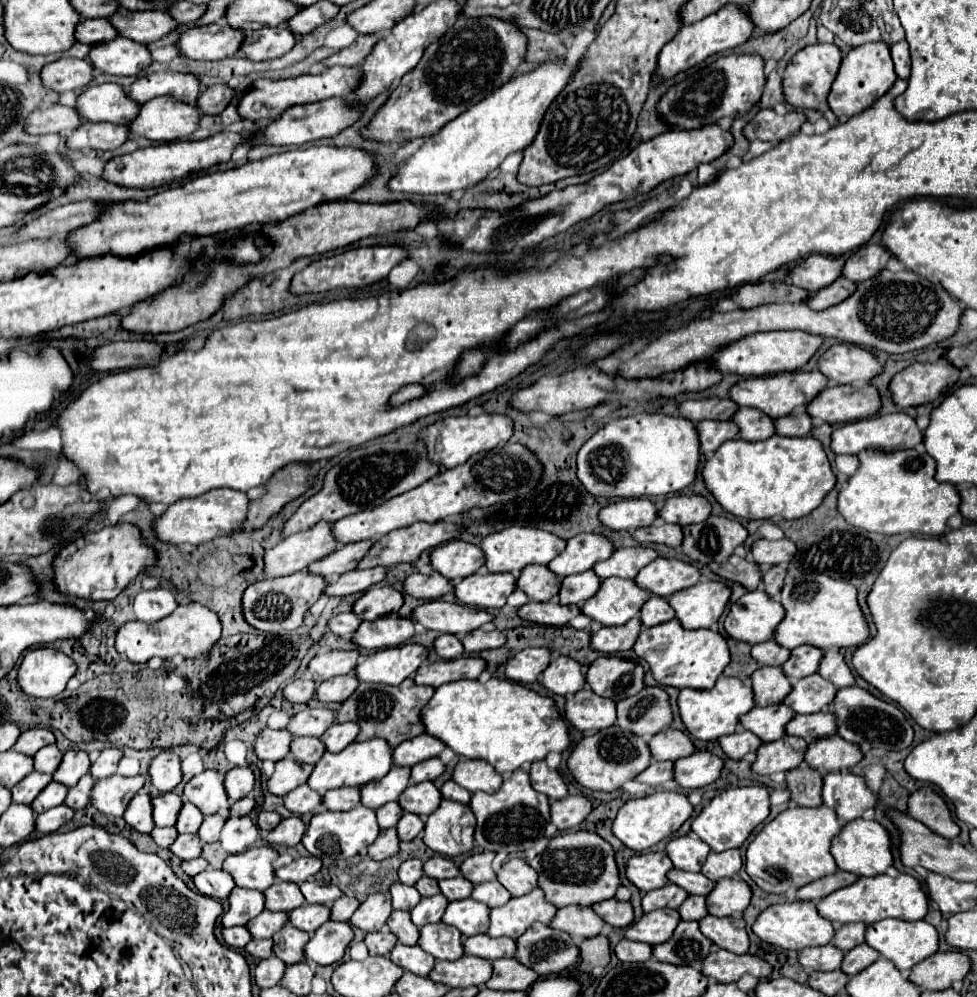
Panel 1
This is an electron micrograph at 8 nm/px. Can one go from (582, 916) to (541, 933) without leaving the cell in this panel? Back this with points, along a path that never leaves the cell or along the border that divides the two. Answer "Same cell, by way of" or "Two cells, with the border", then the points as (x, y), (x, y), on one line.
Two cells, with the border (549, 924), (554, 929), (565, 931), (578, 943)

